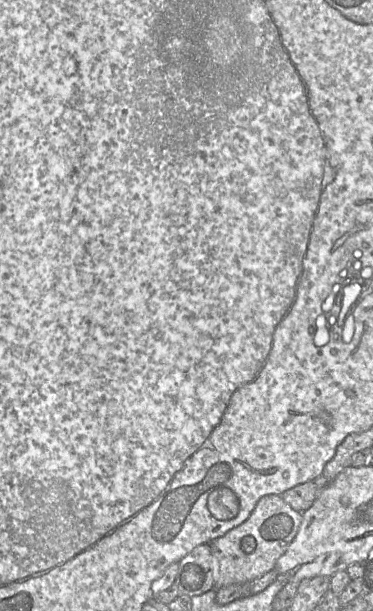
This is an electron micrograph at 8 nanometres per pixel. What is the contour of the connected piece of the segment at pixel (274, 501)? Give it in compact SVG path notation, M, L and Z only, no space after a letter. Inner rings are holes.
M281 495L263 496L245 522L209 543L214 556L214 589L245 584L275 569L278 559L295 538L302 517Z

